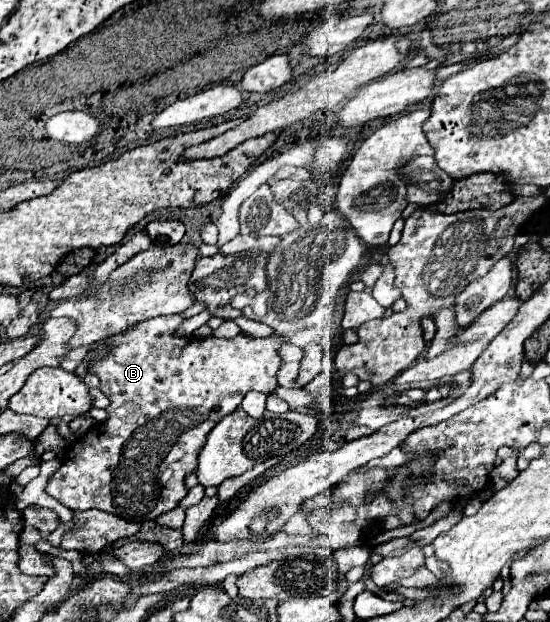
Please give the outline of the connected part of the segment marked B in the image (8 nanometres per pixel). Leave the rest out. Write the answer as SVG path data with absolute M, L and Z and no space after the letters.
M175 314L175 316L161 316L161 318L155 318L155 320L149 320L149 322L143 322L143 324L137 324L133 328L129 328L129 332L123 332L119 336L111 336L107 338L103 344L113 344L113 350L91 364L91 372L95 372L101 380L99 388L107 394L107 398L111 400L111 404L105 408L109 418L107 422L103 424L95 424L95 428L91 428L91 432L87 432L85 436L77 438L73 444L69 444L67 452L65 452L65 464L61 464L61 468L49 478L47 482L47 488L45 492L49 496L53 496L55 500L59 500L63 506L71 508L71 510L83 510L83 506L95 506L99 510L105 510L105 512L111 512L111 514L117 514L125 520L133 520L133 522L145 522L145 520L155 520L157 516L173 510L179 506L181 498L187 494L187 486L185 486L185 476L191 474L195 468L197 468L197 456L199 456L199 450L203 448L205 444L205 438L207 434L211 432L211 428L225 416L225 414L231 414L235 412L239 406L241 406L241 400L247 392L251 390L257 390L257 392L273 392L277 388L277 370L281 368L283 364L283 358L279 356L279 350L281 350L281 344L285 342L285 338L281 334L271 334L267 338L253 338L253 336L247 336L247 334L237 334L235 338L215 338L215 336L209 336L209 338L203 338L203 340L197 340L197 338L177 338L173 336L173 330L177 328L177 324L181 322L181 316Z

